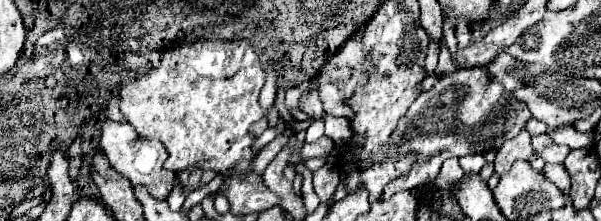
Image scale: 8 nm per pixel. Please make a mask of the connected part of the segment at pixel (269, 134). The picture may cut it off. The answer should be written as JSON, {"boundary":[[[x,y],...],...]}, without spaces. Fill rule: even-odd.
{"boundary":[[[276,128],[266,129],[260,137],[255,139],[252,145],[252,150],[254,151],[261,150],[264,146],[268,145],[276,136],[277,136]]]}

